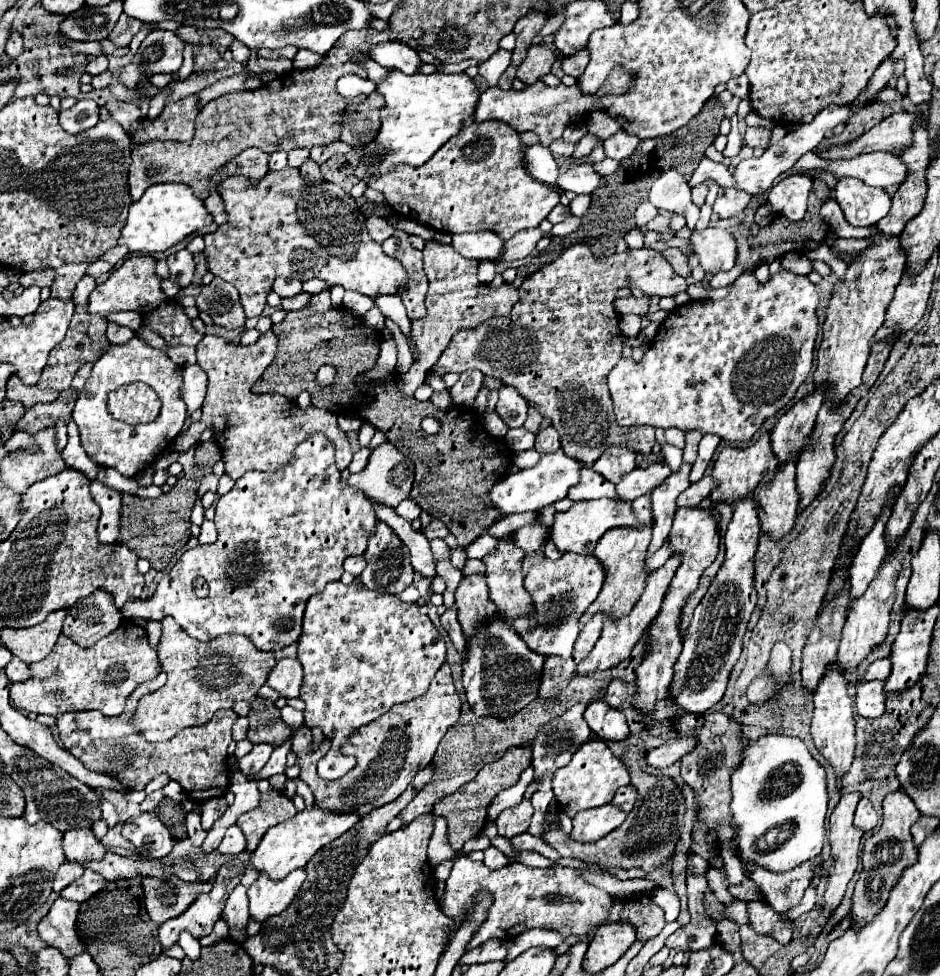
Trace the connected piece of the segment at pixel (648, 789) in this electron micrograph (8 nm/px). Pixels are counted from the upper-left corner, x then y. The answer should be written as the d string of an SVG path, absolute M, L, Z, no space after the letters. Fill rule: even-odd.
M629 749L625 755L627 769L631 773L631 785L637 789L637 803L633 811L627 815L621 827L605 835L603 839L595 843L579 843L573 841L567 833L563 833L558 823L556 812L547 812L546 821L550 824L549 829L543 833L543 841L551 845L555 851L561 853L561 857L577 857L587 863L595 865L609 865L609 867L641 867L643 871L653 871L657 867L667 869L671 865L671 855L675 851L675 845L681 835L683 825L683 813L685 813L685 801L675 785L673 779L665 775L649 775L639 767L639 753L635 749Z

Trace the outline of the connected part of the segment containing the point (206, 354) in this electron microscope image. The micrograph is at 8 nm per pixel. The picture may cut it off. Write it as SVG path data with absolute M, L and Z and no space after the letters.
M273 331L263 333L259 337L259 341L253 343L253 345L237 345L237 343L231 343L231 341L227 341L219 335L205 335L203 341L197 345L197 365L209 377L207 397L205 397L205 403L203 403L203 417L197 423L191 423L189 429L185 433L181 433L169 445L169 451L177 451L181 455L183 449L189 449L191 445L199 443L199 437L205 429L213 429L213 437L215 437L215 441L221 449L223 461L225 461L225 475L229 475L231 479L237 481L247 471L277 471L279 467L283 467L289 461L293 449L301 441L305 441L313 433L325 433L335 443L335 460L338 469L340 471L347 469L353 453L351 453L347 433L341 431L339 425L337 425L337 415L335 413L325 411L325 409L317 409L313 405L309 405L307 409L301 409L297 403L293 403L291 399L287 399L283 395L253 395L251 393L253 381L257 381L261 377L261 373L271 363L271 357L275 357L275 353L277 353L277 337L273 335Z

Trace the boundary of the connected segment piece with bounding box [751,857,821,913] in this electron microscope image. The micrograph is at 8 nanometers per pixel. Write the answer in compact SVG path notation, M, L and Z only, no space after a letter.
M821 857L807 861L791 871L785 873L771 873L763 867L751 869L751 879L759 885L759 889L765 895L765 901L777 911L783 913L797 905L797 901L803 897L803 891L809 887L813 879L813 869L821 865Z

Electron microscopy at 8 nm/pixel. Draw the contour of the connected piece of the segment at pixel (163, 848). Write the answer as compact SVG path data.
M143 813L123 825L123 837L129 839L145 859L161 859L171 853L175 839L155 813Z

